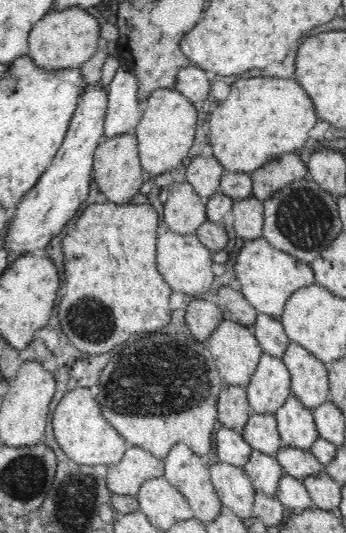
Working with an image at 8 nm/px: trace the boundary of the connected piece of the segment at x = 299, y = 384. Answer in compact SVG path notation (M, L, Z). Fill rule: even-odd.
M296 342L288 344L281 360L290 372L291 393L304 407L313 410L329 401L327 364Z

